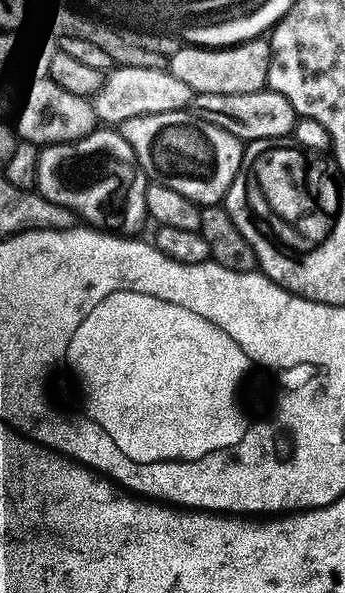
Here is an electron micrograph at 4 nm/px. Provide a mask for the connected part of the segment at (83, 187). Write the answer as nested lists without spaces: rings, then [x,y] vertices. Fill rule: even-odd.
[[[91,134],[83,140],[41,147],[36,188],[41,196],[66,206],[91,227],[117,234],[136,234],[148,220],[146,190],[149,178],[130,143],[119,134]]]

